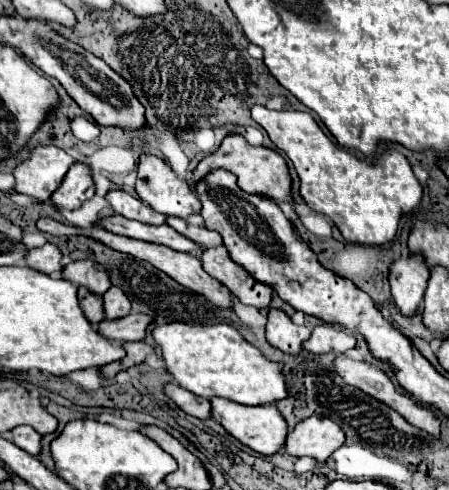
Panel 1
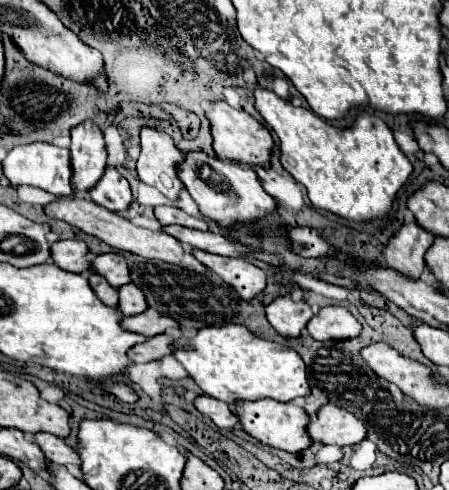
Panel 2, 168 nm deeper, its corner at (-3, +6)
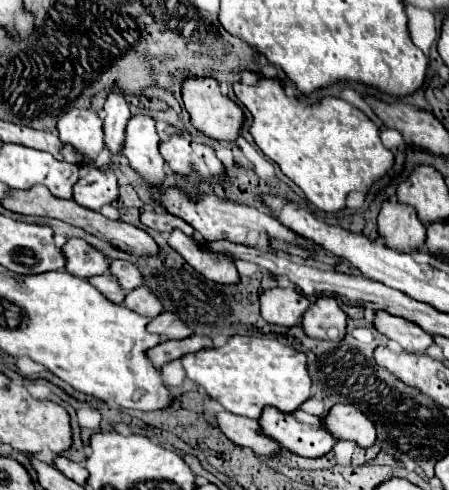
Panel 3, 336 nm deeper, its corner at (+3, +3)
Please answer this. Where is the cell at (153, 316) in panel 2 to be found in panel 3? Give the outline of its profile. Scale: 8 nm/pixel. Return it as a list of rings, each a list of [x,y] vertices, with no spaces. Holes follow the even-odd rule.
[[[162,312],[160,316],[152,318],[152,322],[148,324],[148,330],[154,332],[154,334],[162,334],[166,340],[168,338],[176,338],[176,340],[182,340],[182,338],[188,338],[192,336],[194,332],[172,312]]]

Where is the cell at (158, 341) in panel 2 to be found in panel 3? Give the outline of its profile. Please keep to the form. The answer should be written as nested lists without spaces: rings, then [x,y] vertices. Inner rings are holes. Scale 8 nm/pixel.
[[[192,336],[188,340],[166,340],[162,344],[158,344],[156,348],[148,350],[148,358],[160,366],[176,360],[176,358],[182,358],[186,354],[192,354],[192,352],[198,352],[202,348],[212,348],[212,338],[208,336]]]

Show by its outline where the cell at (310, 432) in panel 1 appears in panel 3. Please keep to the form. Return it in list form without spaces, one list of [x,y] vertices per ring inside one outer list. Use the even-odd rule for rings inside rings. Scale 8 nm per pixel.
[[[336,404],[324,418],[328,432],[340,440],[354,440],[358,446],[368,448],[376,442],[374,422],[352,404]]]

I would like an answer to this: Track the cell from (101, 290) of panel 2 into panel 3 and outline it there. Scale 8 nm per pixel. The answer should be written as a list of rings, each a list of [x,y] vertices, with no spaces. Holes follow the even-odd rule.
[[[106,272],[106,274],[102,274],[102,276],[90,278],[90,284],[96,286],[108,300],[112,300],[112,302],[116,302],[116,304],[124,302],[124,296],[126,296],[126,294],[124,294],[124,290],[120,288],[116,276],[112,276],[110,272]]]

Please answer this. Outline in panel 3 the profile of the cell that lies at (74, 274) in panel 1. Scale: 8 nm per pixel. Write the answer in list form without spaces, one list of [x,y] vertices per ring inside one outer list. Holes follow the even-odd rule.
[[[112,260],[110,264],[110,272],[120,280],[120,286],[130,292],[138,286],[144,284],[144,278],[140,274],[140,270],[132,264],[132,262],[126,262],[126,260]]]

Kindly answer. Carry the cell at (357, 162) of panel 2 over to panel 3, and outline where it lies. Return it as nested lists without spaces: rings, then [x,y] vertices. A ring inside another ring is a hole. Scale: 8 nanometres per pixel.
[[[260,76],[256,84],[234,82],[234,92],[252,114],[248,130],[256,146],[324,212],[342,210],[348,192],[368,192],[370,184],[394,164],[392,152],[380,142],[378,126],[362,110],[342,98],[326,96],[316,104],[298,102],[286,96],[278,80],[264,76]]]

